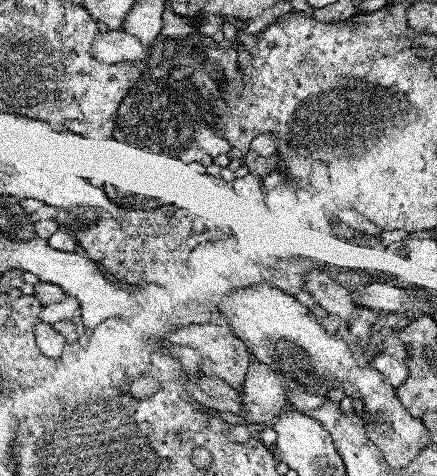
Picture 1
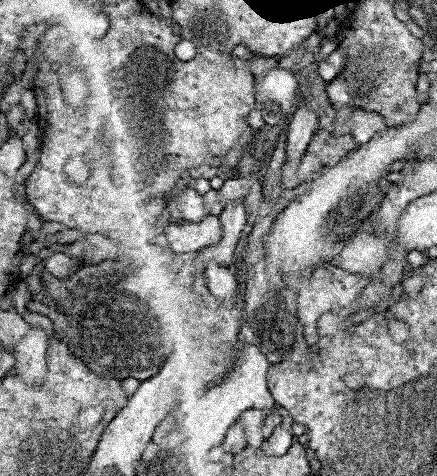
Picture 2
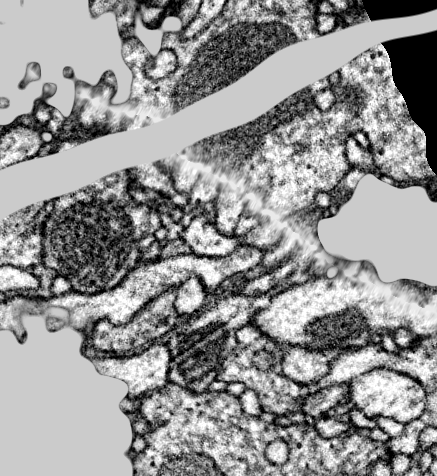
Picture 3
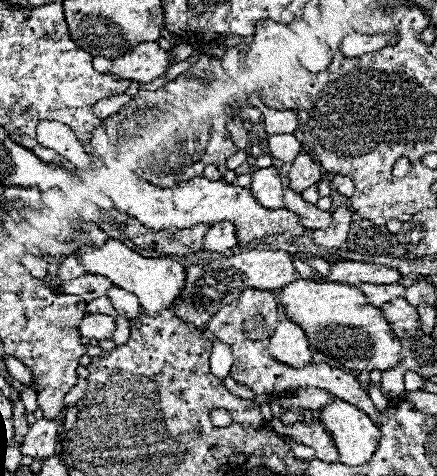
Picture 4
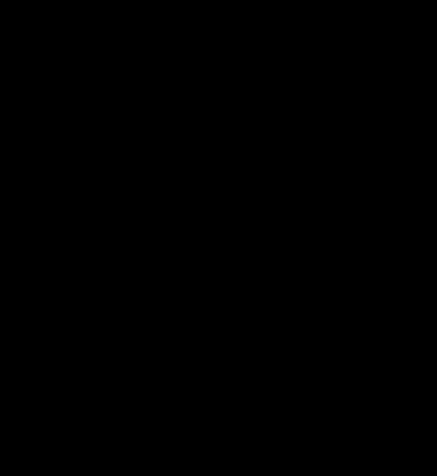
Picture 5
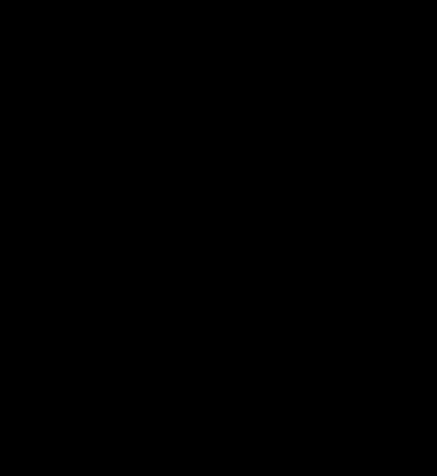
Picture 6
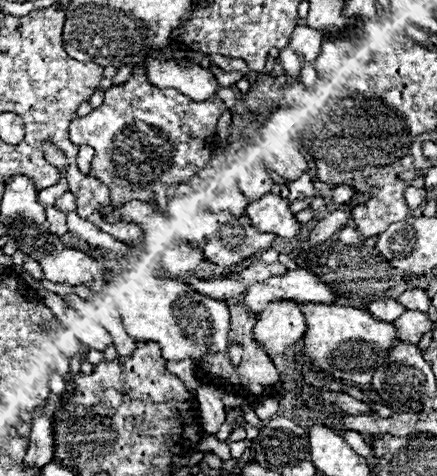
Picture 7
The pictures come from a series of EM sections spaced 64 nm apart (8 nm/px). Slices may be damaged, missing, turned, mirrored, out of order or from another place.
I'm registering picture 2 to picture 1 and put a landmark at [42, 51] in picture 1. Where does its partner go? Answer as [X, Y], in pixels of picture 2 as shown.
[30, 438]

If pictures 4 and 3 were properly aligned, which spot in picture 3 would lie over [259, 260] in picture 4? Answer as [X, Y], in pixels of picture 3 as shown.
[232, 301]

